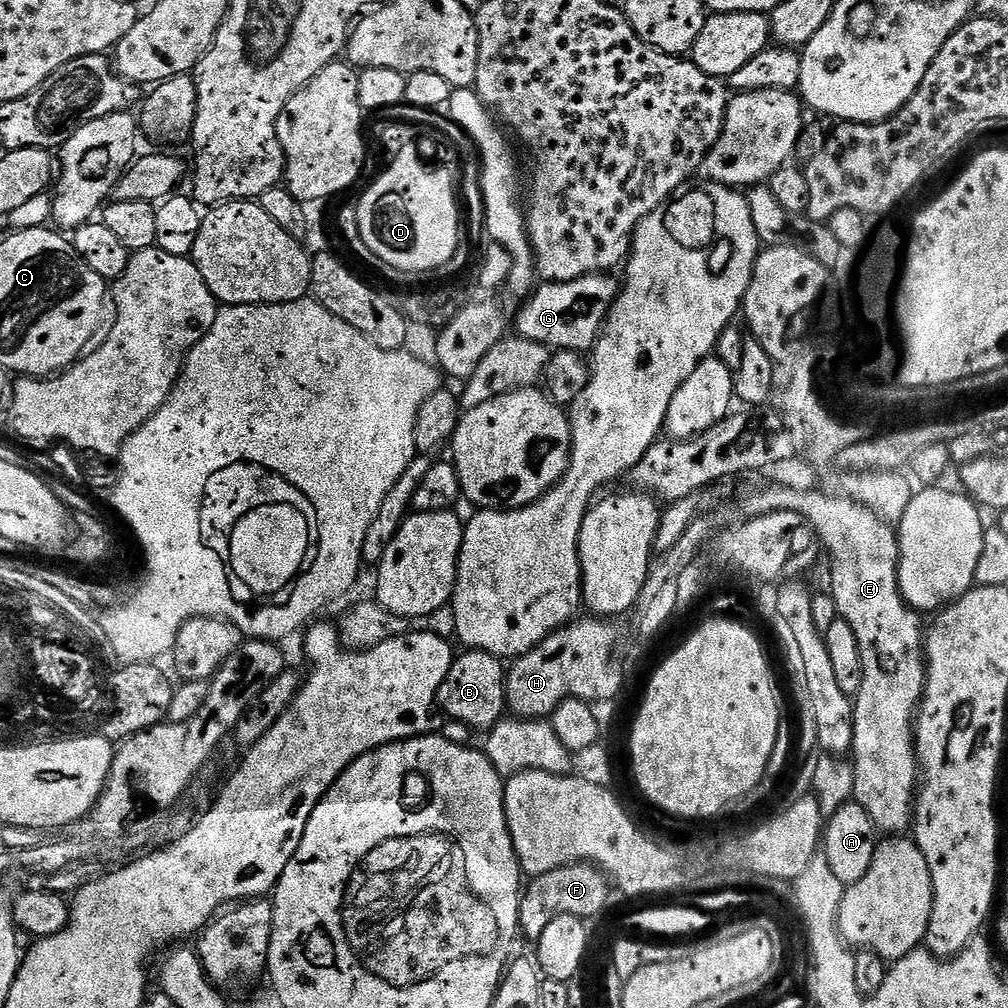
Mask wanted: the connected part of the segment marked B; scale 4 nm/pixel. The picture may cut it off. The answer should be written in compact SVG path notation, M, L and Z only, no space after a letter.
M464 650L453 659L450 670L440 687L438 697L439 707L444 707L444 712L452 720L465 724L468 728L484 728L491 730L499 724L506 712L506 701L504 699L504 678L506 675L506 664L503 659L489 652L478 652L475 650Z

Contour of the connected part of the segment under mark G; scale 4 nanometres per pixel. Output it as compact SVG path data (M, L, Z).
M597 274L583 276L565 284L541 283L523 301L524 309L517 314L516 320L514 316L515 335L522 340L544 344L550 350L591 353L600 335L600 327L616 301L618 284L612 278L608 274Z

